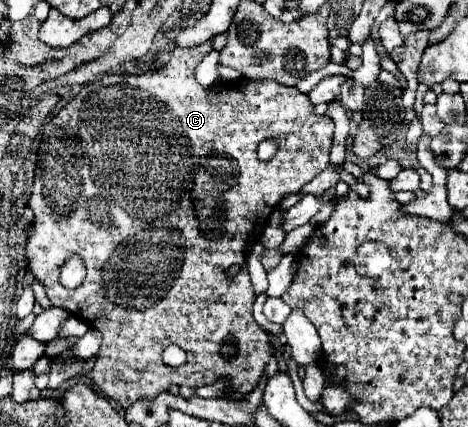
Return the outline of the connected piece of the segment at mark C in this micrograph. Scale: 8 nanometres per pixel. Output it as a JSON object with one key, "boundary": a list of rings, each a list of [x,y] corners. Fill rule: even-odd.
{"boundary":[[[212,41],[206,45],[198,45],[194,49],[174,49],[172,57],[168,61],[168,65],[156,69],[156,71],[148,71],[142,75],[132,75],[132,73],[98,73],[98,61],[92,59],[88,61],[90,67],[76,67],[72,71],[68,71],[68,89],[70,93],[76,93],[76,97],[72,101],[68,101],[68,105],[56,115],[54,125],[58,127],[58,135],[56,139],[50,143],[46,137],[46,129],[42,129],[42,147],[38,149],[36,157],[34,157],[34,169],[28,175],[30,177],[30,211],[34,213],[34,221],[32,221],[32,231],[26,243],[26,263],[28,263],[28,271],[34,275],[36,281],[40,281],[46,289],[46,295],[50,299],[50,303],[54,307],[66,309],[68,313],[72,313],[74,317],[88,321],[90,327],[98,329],[102,333],[102,345],[98,349],[98,353],[94,355],[94,369],[90,373],[92,383],[110,399],[114,399],[116,403],[120,403],[124,409],[130,407],[134,401],[142,399],[142,397],[156,397],[160,391],[166,391],[170,385],[188,385],[188,387],[202,387],[202,385],[212,385],[214,381],[226,377],[230,381],[230,387],[240,395],[246,397],[248,393],[254,391],[254,387],[258,385],[258,379],[266,367],[266,363],[270,361],[270,345],[268,345],[268,335],[264,333],[264,329],[254,321],[252,317],[252,305],[254,305],[254,291],[252,291],[252,283],[248,277],[248,271],[244,267],[246,257],[250,253],[252,241],[256,243],[262,229],[268,223],[270,213],[274,211],[276,203],[282,201],[282,197],[296,193],[302,189],[302,185],[306,185],[308,181],[312,181],[312,177],[316,177],[326,165],[328,165],[328,155],[330,155],[330,147],[332,147],[332,133],[334,133],[334,123],[330,121],[330,117],[316,115],[314,105],[310,103],[308,95],[302,95],[296,87],[286,87],[286,85],[278,85],[276,81],[240,81],[240,83],[218,83],[212,85],[208,89],[204,89],[196,77],[194,77],[194,69],[196,65],[202,61],[202,57],[206,53],[212,51]],[[122,75],[126,75],[126,79],[130,79],[130,87],[124,93],[124,83],[122,83]],[[104,85],[112,85],[112,95],[110,97],[102,97],[104,95]],[[76,137],[86,137],[86,141],[82,141],[82,149],[80,151],[66,151],[66,147],[74,147]],[[266,139],[274,139],[278,143],[278,151],[270,161],[260,161],[256,155],[256,149],[260,142]],[[196,175],[206,177],[206,227],[202,227],[202,221],[196,215],[194,209],[194,201],[192,201],[192,189],[196,183]],[[164,249],[182,249],[184,255],[164,255]],[[70,255],[80,255],[84,259],[86,265],[86,277],[84,283],[76,289],[66,289],[60,285],[60,267],[66,263],[66,259]],[[230,265],[240,265],[240,271],[234,277],[228,277],[228,269]],[[228,335],[236,337],[236,345],[238,345],[238,357],[232,361],[226,361],[220,353],[220,347],[224,343],[224,339]],[[176,343],[178,347],[182,347],[188,355],[188,361],[180,367],[168,367],[162,363],[162,351],[166,345]]]}

